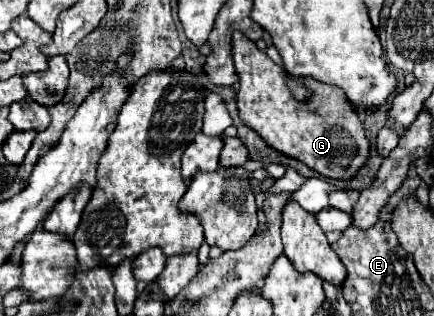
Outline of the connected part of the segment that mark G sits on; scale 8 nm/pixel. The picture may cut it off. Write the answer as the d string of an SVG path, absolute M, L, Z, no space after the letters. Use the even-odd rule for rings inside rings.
M233 31L233 63L239 77L237 107L245 125L253 127L271 147L295 157L331 179L349 179L369 157L369 141L355 107L345 97L343 89L305 77L303 83L309 99L297 101L287 87L289 73L273 63L257 45L241 31Z

